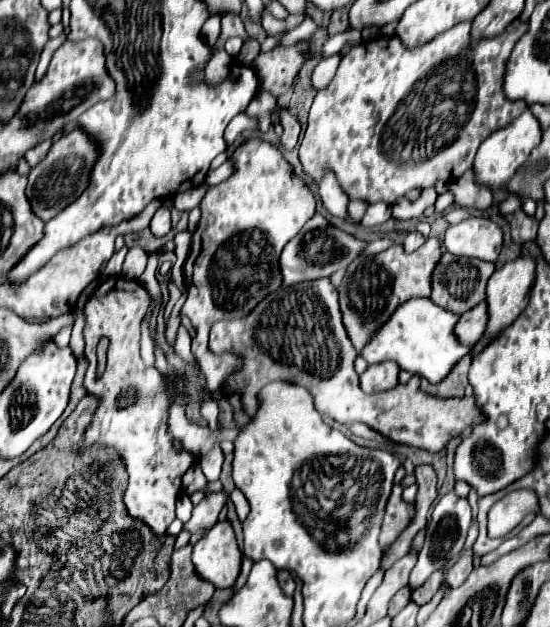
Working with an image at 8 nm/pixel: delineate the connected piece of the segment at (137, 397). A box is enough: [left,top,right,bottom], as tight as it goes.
[84,276,194,536]

